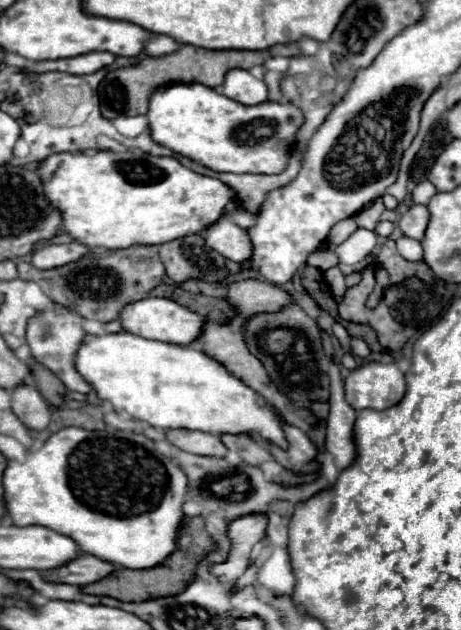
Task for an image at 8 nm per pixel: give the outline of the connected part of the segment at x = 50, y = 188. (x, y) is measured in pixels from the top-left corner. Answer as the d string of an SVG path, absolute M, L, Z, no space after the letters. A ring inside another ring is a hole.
M139 149L115 153L115 151L91 151L91 153L57 153L47 157L39 165L39 175L51 197L51 205L63 213L63 229L79 243L87 247L125 249L131 245L163 245L179 237L189 237L207 231L225 213L227 205L239 205L235 189L221 183L215 177L199 175L183 167L175 157L155 157Z

